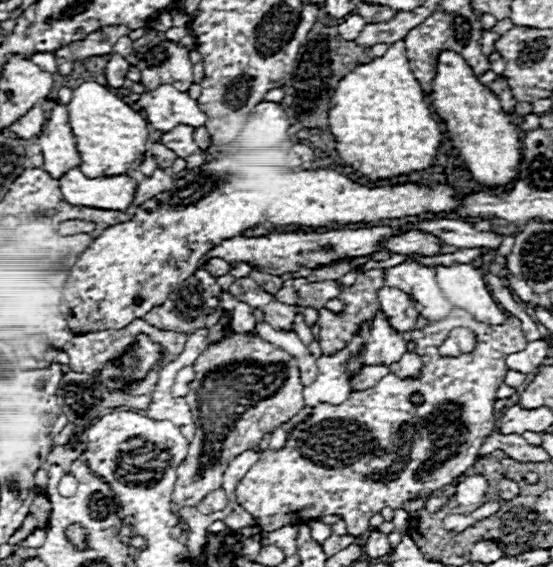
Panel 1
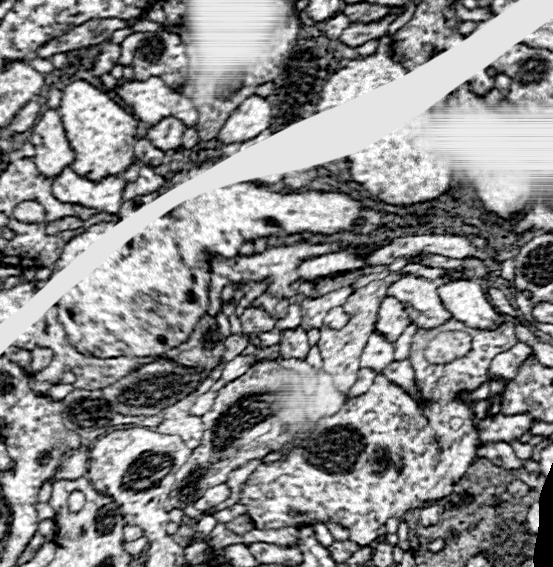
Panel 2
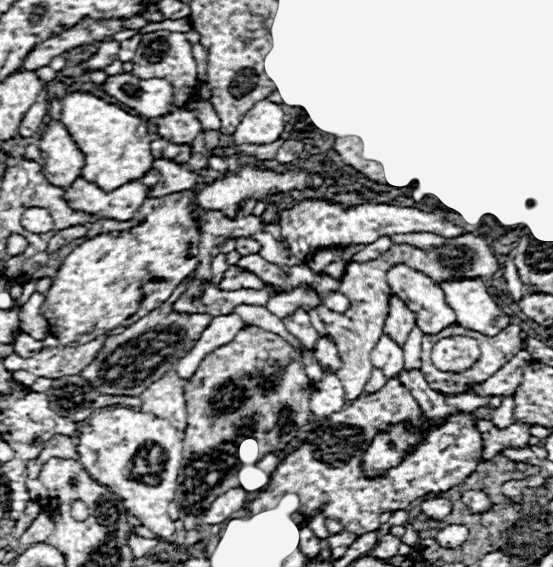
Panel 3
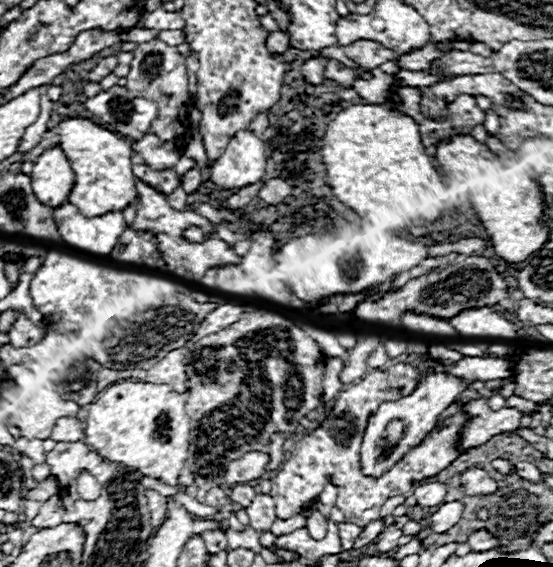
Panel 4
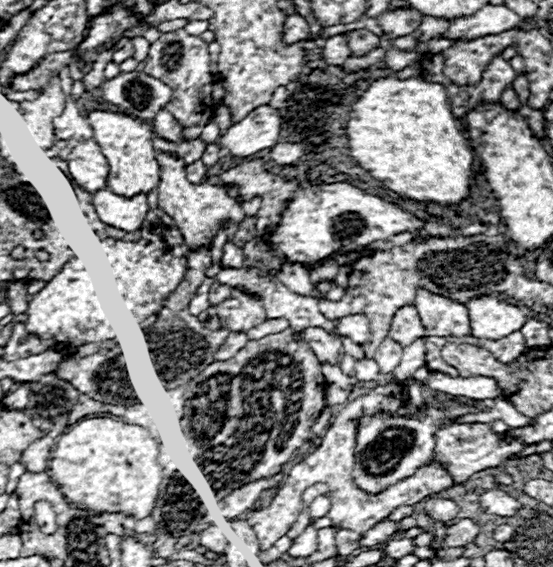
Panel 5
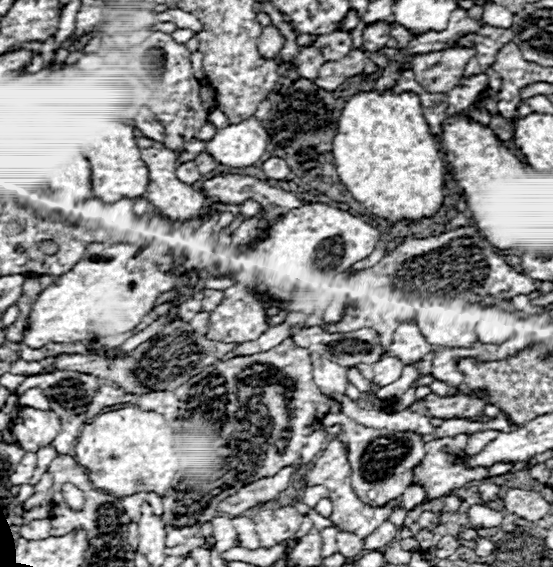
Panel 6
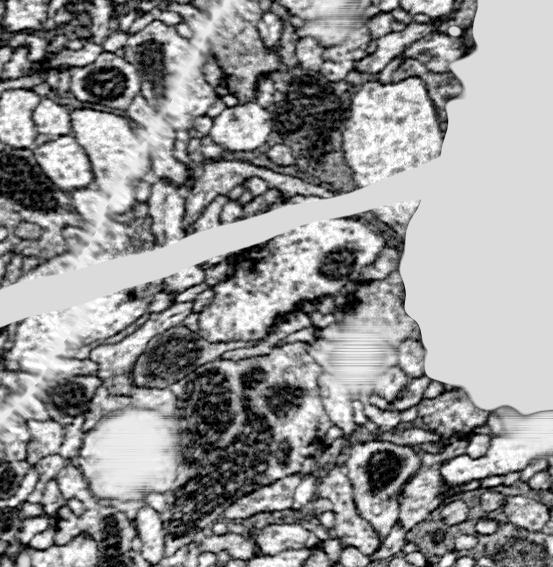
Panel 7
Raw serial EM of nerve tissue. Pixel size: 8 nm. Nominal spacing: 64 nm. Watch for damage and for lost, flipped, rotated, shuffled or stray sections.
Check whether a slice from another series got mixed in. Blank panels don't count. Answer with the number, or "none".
none

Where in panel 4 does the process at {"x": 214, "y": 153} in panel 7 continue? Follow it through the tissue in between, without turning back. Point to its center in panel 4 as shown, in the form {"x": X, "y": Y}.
{"x": 192, "y": 182}

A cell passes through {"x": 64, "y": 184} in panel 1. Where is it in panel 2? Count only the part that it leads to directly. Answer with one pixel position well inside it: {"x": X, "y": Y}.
{"x": 107, "y": 196}

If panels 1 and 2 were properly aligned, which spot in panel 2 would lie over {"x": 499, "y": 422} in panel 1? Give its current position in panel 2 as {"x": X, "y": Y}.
{"x": 487, "y": 424}

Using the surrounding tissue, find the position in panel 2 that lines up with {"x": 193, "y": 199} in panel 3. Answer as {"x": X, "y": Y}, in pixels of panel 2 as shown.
{"x": 174, "y": 219}

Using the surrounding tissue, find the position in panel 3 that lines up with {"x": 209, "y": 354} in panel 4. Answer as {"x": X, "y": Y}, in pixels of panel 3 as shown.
{"x": 205, "y": 382}

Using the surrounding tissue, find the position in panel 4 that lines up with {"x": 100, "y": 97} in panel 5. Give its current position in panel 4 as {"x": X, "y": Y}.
{"x": 76, "y": 110}

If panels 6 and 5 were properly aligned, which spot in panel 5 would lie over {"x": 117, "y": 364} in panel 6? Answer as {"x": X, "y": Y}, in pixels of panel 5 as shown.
{"x": 98, "y": 371}

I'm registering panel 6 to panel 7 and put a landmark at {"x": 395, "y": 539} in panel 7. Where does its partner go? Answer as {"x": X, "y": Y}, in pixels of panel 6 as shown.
{"x": 391, "y": 526}

